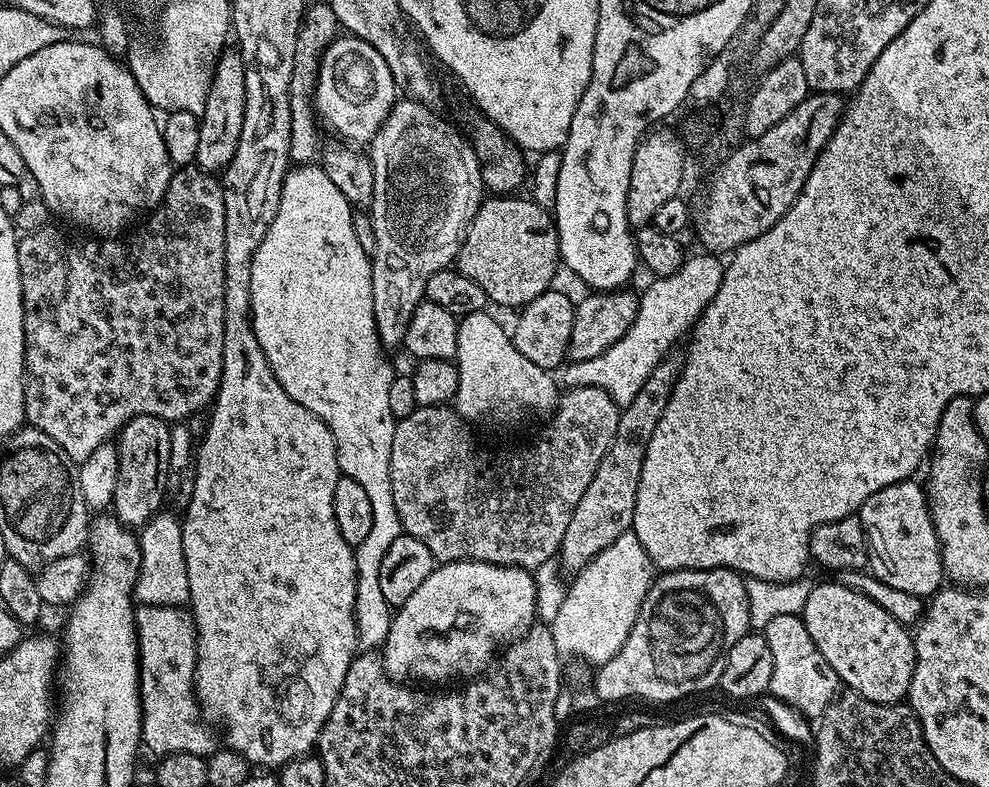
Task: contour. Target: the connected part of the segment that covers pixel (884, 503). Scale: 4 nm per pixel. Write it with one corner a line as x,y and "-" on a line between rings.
909,478
870,494
858,515
868,539
868,568
872,575
886,582
886,586
906,590
906,594
931,598
940,591
946,577
938,534
928,513
928,498
916,482

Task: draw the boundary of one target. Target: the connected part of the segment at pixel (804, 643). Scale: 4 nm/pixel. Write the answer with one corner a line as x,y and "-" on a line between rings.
778,614
767,617
762,634
770,646
774,658
774,672
770,674
768,692
807,718
823,716
841,691
840,679
835,670
822,658
822,650
814,646
810,632
806,630
803,615

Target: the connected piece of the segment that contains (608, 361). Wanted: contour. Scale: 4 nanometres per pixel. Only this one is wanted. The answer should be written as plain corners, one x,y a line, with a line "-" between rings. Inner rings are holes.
716,254
699,255
689,255
674,274
655,277
651,281
653,284
639,293
638,314
626,334
596,358
569,363
563,369
565,385
568,388
600,388
618,406
634,402
654,366
658,366
658,362
669,355
671,347
689,333
714,294
718,294
718,286
722,286
725,261

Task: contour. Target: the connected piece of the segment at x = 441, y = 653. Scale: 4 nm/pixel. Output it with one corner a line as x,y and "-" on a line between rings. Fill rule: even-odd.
459,560
458,562
450,562
449,564
440,564
432,569
430,578
426,578
426,582
422,582
422,586
418,586
418,590
414,590
414,594
410,594
410,598
406,598
406,602
395,609
388,637
384,639
382,645
384,668
393,680
419,682
424,686
444,686
447,685
444,683
448,679
456,680
459,676
464,676
463,678
475,678
481,675
493,663
494,657
501,649
511,644
513,640
532,627
536,620
537,599
538,584
534,579
533,573
527,568
507,568
506,566
487,564
486,562
478,562
477,560

